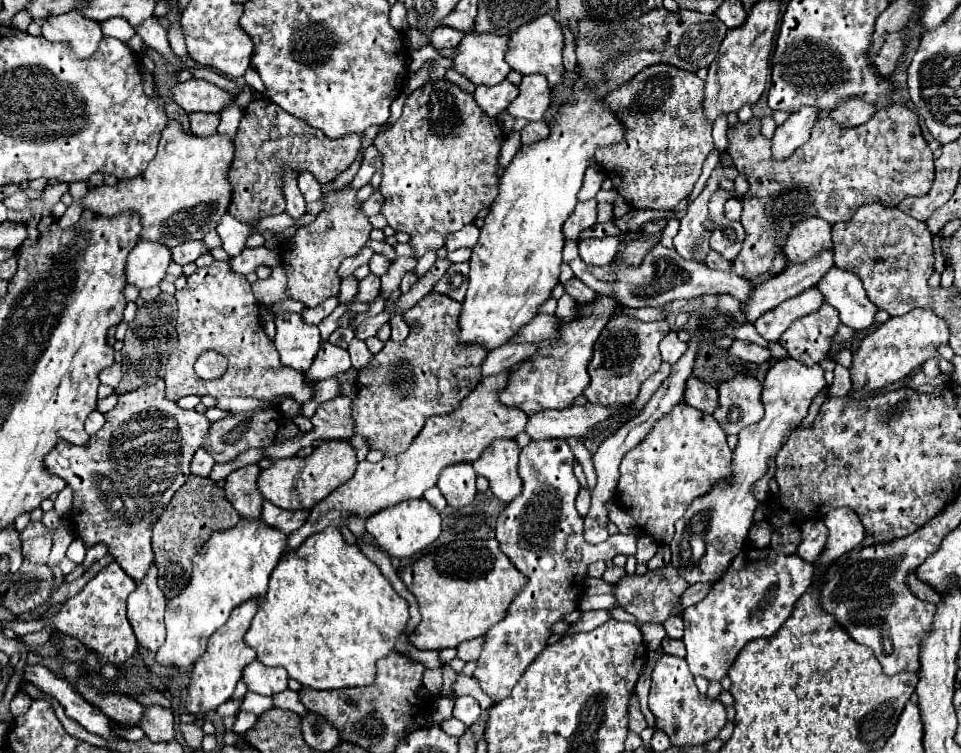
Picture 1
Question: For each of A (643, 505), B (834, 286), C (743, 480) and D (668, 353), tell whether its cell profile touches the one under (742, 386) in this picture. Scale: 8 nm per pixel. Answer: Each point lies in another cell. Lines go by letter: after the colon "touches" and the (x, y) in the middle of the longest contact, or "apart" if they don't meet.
A: touches (719, 424)
B: apart
C: touches (763, 407)
D: apart

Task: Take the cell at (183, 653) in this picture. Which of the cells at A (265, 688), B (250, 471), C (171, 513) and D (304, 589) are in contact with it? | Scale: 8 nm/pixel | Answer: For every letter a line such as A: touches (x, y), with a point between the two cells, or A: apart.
A: apart
B: touches (250, 519)
C: touches (197, 553)
D: touches (269, 577)

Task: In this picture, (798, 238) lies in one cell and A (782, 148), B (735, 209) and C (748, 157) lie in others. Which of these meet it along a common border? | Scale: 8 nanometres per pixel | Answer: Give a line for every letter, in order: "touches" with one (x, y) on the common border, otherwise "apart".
A: apart
B: apart
C: touches (800, 221)

